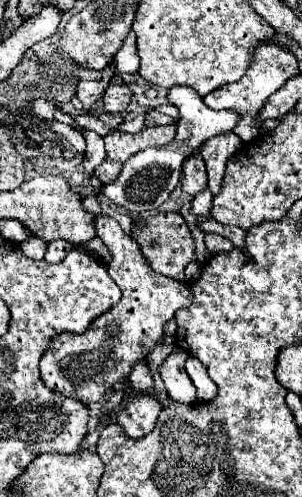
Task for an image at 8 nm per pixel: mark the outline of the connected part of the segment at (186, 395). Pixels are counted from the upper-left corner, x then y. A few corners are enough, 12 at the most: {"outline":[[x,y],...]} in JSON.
{"outline":[[173,350],[159,366],[171,400],[193,404],[197,388],[185,372],[187,352]]}

